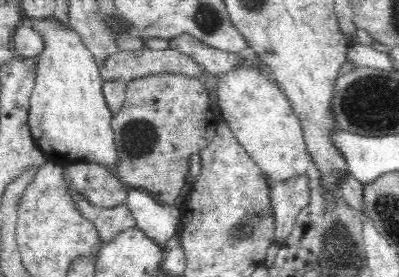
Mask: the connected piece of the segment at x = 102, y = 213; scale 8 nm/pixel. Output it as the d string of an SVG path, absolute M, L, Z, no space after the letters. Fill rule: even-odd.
M70 187L69 194L75 200L77 210L85 218L89 218L89 221L93 222L93 225L97 228L97 232L99 232L99 238L104 243L109 243L121 231L136 227L135 218L126 203L111 208L103 208L91 205L80 193L77 193Z

